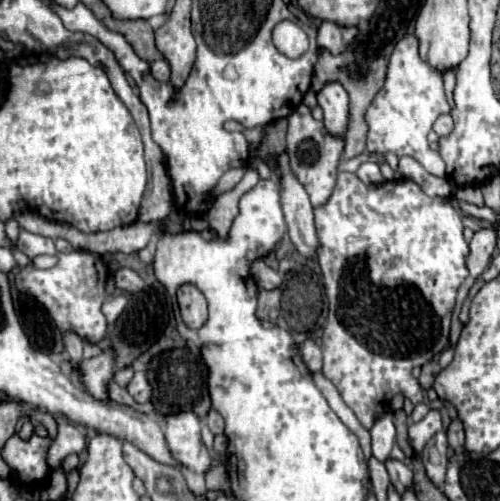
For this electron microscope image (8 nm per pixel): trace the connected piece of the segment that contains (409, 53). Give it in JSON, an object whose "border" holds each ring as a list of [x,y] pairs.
{"border":[[[405,36],[397,42],[387,68],[387,78],[379,94],[373,98],[367,110],[367,152],[375,152],[383,156],[385,152],[393,152],[395,156],[411,156],[415,158],[429,174],[445,176],[443,158],[429,148],[427,134],[433,122],[451,110],[445,92],[443,92],[443,76],[425,64],[417,52],[417,38]]]}

